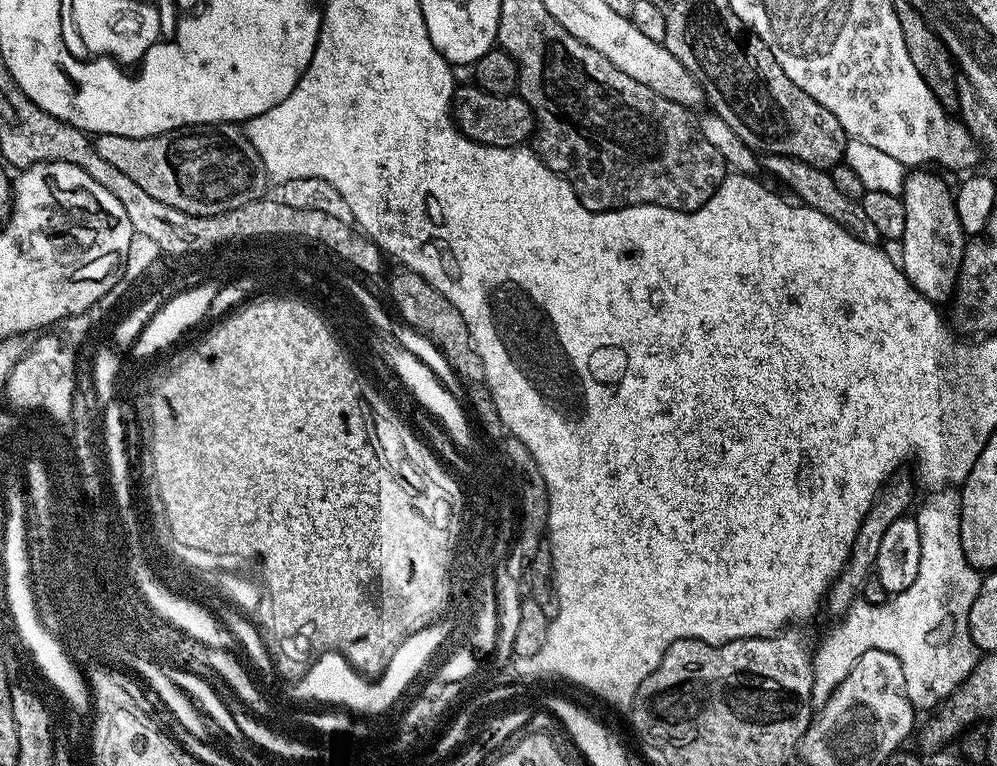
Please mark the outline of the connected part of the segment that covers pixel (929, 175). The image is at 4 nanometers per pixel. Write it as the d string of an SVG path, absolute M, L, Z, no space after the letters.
M912 170L904 177L902 199L906 206L906 230L899 263L902 275L924 295L925 300L940 302L947 301L956 291L966 235L959 221L953 189L948 189L947 182L932 172L935 171Z

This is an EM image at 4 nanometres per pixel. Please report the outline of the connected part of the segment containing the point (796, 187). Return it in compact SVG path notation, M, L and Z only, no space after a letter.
M767 153L762 160L762 168L772 176L777 176L790 191L793 192L795 199L803 204L805 209L826 214L828 220L833 220L837 226L843 226L851 235L856 236L862 244L881 243L878 229L866 215L866 210L862 210L859 200L846 198L846 194L841 194L838 185L834 183L831 171L810 166L810 162L802 162L797 156L787 156L786 154Z

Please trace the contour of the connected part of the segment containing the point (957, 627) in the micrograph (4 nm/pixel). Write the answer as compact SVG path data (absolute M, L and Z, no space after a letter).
M955 491L953 492L936 492L928 500L928 509L925 512L915 513L914 519L918 527L920 527L920 537L922 538L922 562L918 562L918 578L914 578L914 582L910 582L910 586L906 586L904 592L897 592L882 605L870 605L863 602L853 603L847 612L839 617L840 624L836 624L824 637L820 640L820 645L815 645L814 655L812 657L812 702L813 705L819 706L825 704L830 698L834 687L832 681L832 660L845 660L851 662L862 658L862 654L866 654L869 650L886 650L886 654L894 654L894 658L898 658L898 662L902 662L902 674L904 675L904 685L906 686L906 694L908 701L911 702L913 709L921 710L927 704L931 706L939 706L951 696L955 688L959 688L963 680L968 677L974 670L978 659L978 649L974 646L974 642L970 638L970 626L968 619L970 618L970 606L974 606L974 598L978 598L980 593L981 573L972 567L972 563L966 558L966 554L962 550L962 538L960 537L960 498Z

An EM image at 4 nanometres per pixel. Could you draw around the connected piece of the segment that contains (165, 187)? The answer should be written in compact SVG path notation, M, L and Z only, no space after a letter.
M198 124L142 138L99 134L94 143L101 158L106 158L110 166L116 166L118 170L122 170L122 174L138 182L138 186L142 186L142 190L146 190L150 198L158 198L158 202L166 202L166 206L174 206L174 210L182 210L186 214L217 216L229 212L257 199L261 195L260 187L266 184L260 150L248 141L247 131L240 124Z

